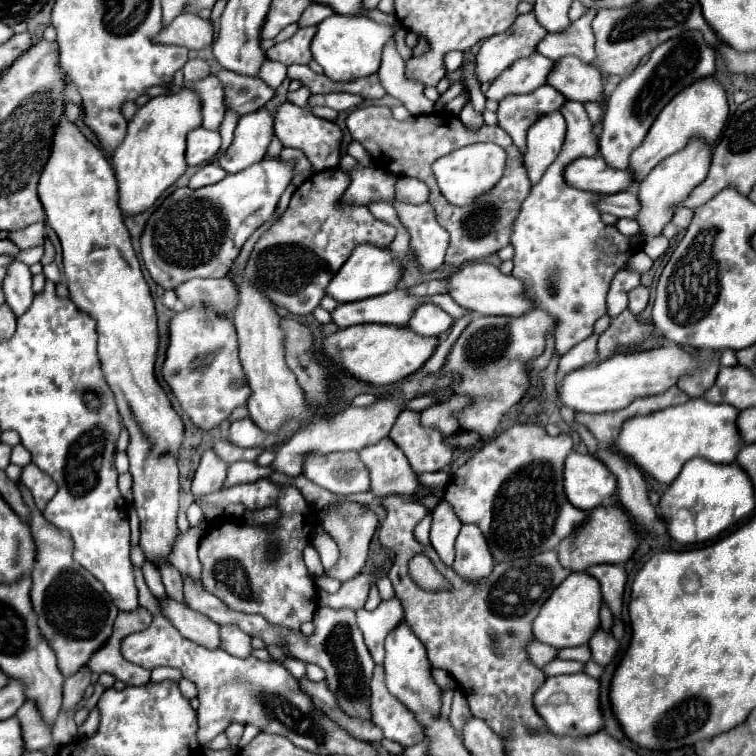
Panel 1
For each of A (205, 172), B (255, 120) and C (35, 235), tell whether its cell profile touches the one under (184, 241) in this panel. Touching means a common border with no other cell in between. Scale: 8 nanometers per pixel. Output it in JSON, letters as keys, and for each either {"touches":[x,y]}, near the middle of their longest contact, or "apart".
{"A":{"touches":[207,185]},"B":{"touches":[246,167]},"C":"apart"}

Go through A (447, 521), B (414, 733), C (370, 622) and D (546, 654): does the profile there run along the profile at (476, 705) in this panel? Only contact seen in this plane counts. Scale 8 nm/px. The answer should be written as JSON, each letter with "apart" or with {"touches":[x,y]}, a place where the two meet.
{"A":{"touches":[439,557]},"B":"apart","C":{"touches":[401,605]},"D":{"touches":[528,657]}}

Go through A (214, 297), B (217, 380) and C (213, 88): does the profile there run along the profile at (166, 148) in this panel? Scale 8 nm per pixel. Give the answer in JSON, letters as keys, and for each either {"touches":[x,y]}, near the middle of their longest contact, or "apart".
{"A":"apart","B":"apart","C":{"touches":[198,102]}}

